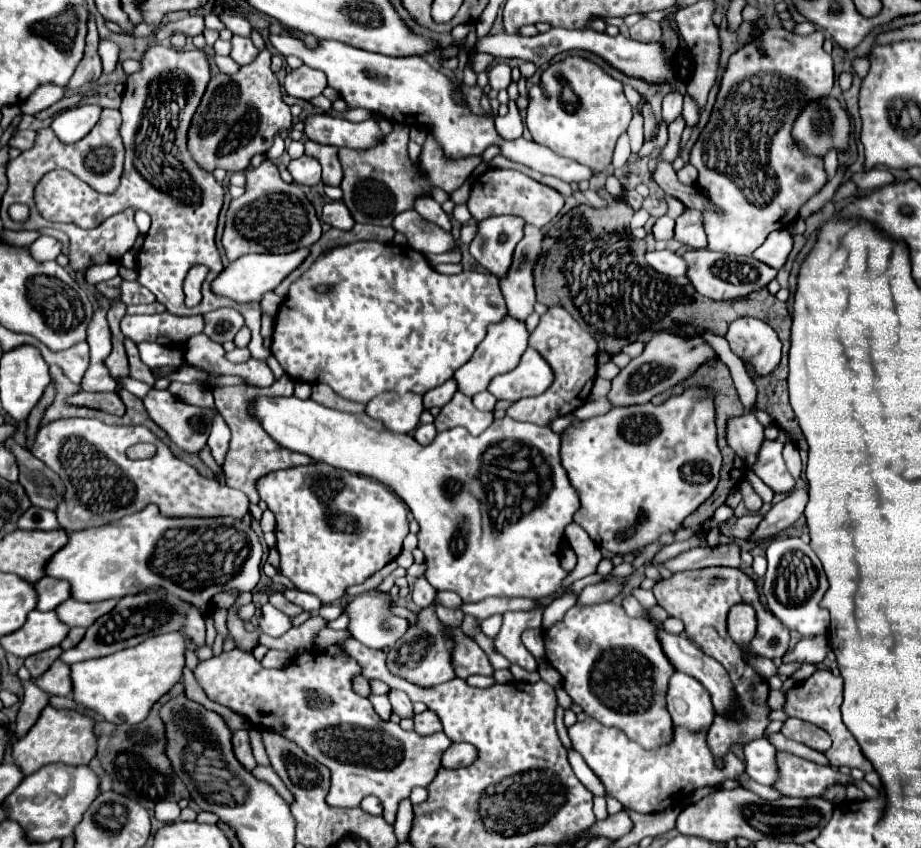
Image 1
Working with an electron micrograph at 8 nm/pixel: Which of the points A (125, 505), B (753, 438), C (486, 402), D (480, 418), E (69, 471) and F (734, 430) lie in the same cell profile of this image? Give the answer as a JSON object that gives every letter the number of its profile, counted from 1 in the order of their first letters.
{"A":1,"B":2,"C":3,"D":4,"E":1,"F":2}

